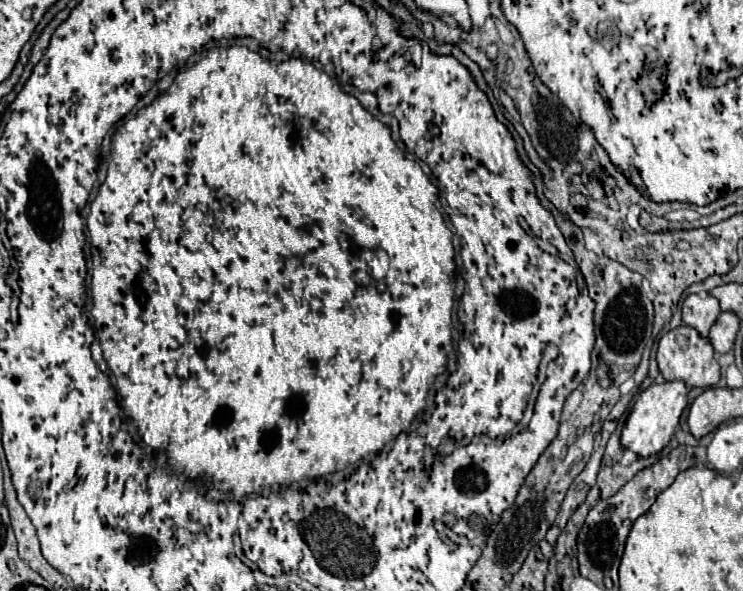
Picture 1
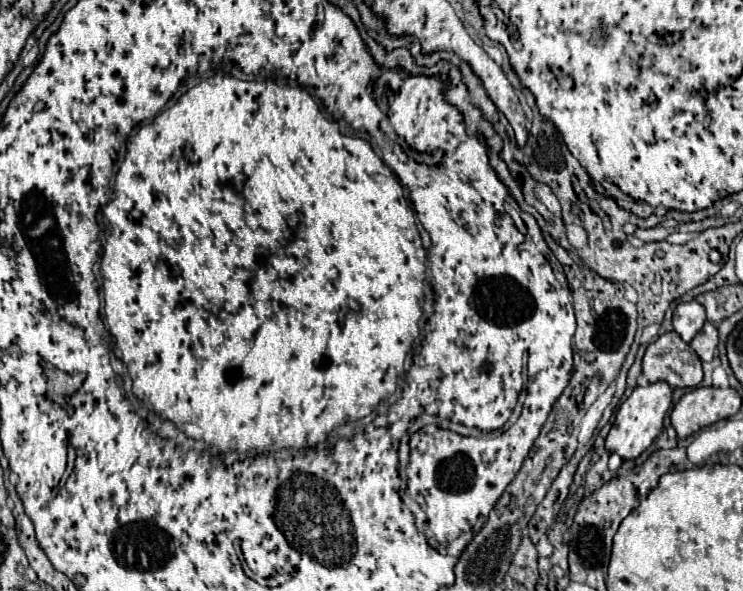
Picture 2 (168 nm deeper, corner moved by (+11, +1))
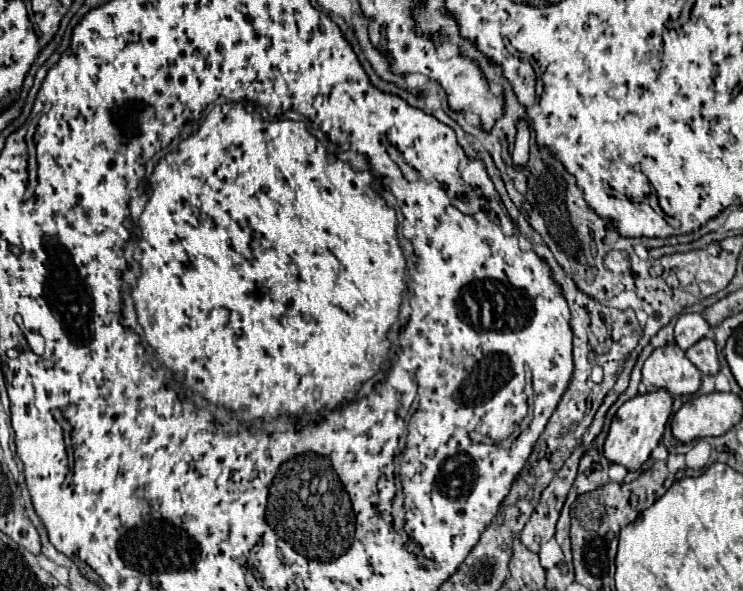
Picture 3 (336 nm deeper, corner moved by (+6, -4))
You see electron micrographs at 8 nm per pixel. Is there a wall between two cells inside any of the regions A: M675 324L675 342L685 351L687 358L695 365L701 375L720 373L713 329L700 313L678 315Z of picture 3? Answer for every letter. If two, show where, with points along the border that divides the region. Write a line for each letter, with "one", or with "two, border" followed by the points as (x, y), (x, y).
A: two, border (711, 336), (702, 337), (685, 351)

